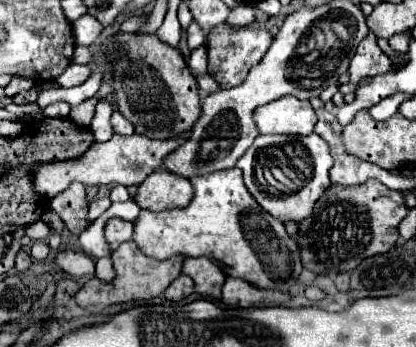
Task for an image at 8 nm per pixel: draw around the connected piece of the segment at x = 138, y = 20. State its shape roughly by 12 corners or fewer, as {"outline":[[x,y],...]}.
{"outline":[[131,16],[121,24],[123,34],[141,28],[145,16]]}

